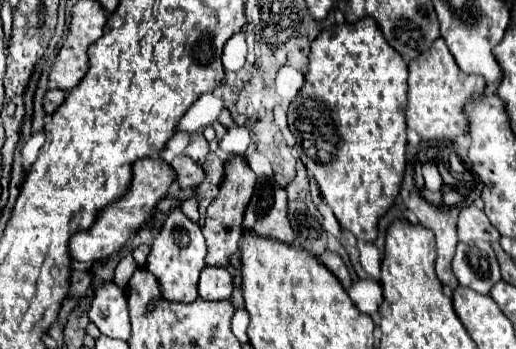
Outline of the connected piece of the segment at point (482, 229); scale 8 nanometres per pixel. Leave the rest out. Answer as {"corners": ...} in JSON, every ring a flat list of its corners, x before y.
{"corners":[[470,204,462,208,460,218,458,218,458,240,460,242,474,242,474,240,484,240,484,242,498,242,500,234,498,230,490,224,486,218,484,210,478,204]]}

